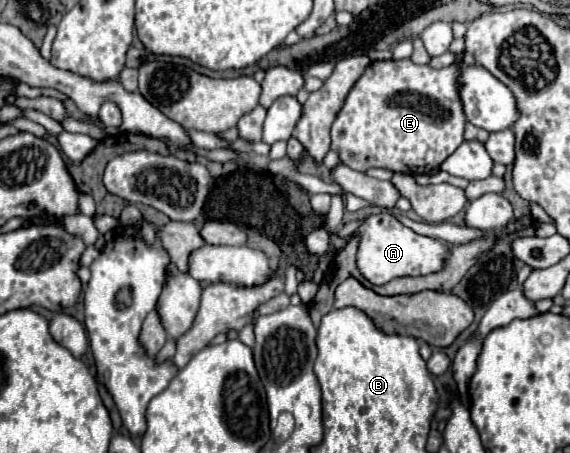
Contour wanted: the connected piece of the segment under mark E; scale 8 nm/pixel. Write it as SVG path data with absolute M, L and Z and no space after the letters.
M376 60L358 78L332 124L332 150L340 154L346 166L358 172L388 168L402 174L428 174L464 142L464 126L466 116L458 98L458 70L454 66L434 70L412 60Z

